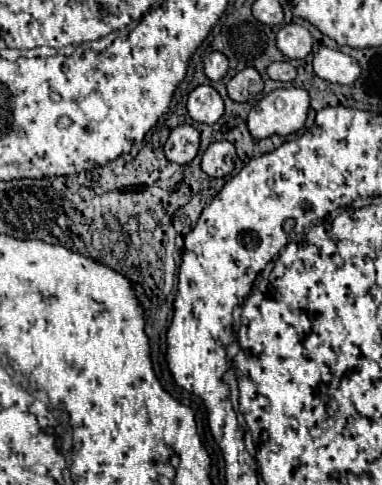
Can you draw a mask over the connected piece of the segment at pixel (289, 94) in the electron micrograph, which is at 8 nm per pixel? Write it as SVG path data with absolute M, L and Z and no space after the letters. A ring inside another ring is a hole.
M278 88L266 94L248 114L248 130L254 138L298 132L308 116L310 98L302 88Z

